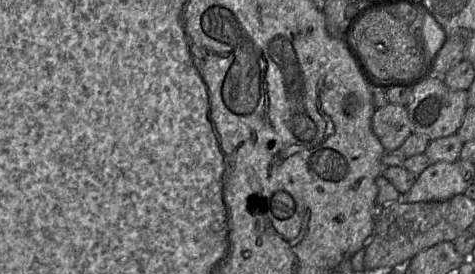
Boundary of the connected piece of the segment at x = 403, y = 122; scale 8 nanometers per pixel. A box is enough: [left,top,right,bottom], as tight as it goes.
[371,103,413,153]

